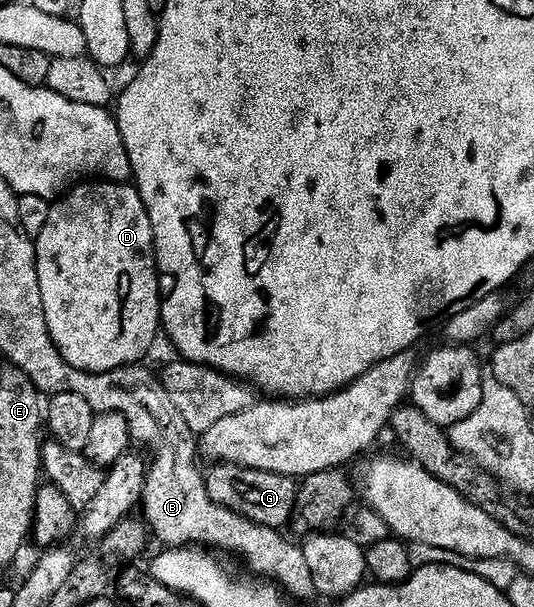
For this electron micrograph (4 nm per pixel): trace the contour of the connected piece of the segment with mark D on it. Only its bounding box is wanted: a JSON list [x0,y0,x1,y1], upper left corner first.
[34,180,161,374]

